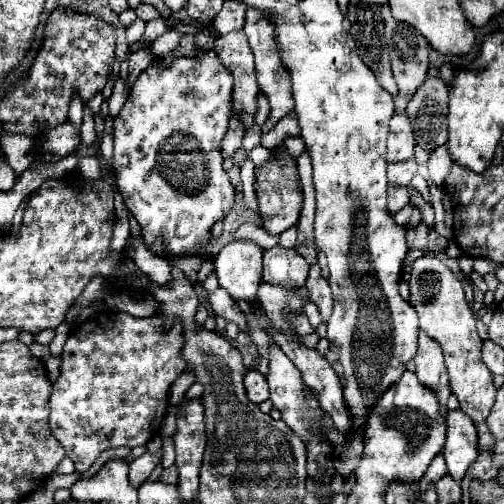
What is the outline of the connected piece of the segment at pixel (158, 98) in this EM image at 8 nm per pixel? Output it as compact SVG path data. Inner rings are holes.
M204 50L198 58L176 58L176 62L170 68L164 68L162 64L154 62L146 72L140 74L140 78L136 80L136 84L132 86L132 92L122 108L122 112L118 114L118 118L114 120L114 174L116 174L116 184L118 190L124 198L124 204L128 206L128 210L134 214L134 218L138 220L140 228L142 228L142 240L148 246L148 250L152 254L174 254L174 256L182 256L182 254L196 254L200 258L214 258L208 252L208 244L210 244L210 230L212 226L222 220L224 216L228 216L228 212L232 210L234 204L234 186L228 178L228 174L222 168L222 152L220 152L220 142L228 130L228 120L232 116L232 74L220 64L216 52L212 50Z

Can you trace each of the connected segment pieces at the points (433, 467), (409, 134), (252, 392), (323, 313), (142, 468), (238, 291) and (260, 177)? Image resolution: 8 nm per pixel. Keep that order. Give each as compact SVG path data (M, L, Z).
M438 454L438 456L432 460L432 464L428 466L428 472L424 474L422 484L424 484L424 486L426 486L426 484L434 484L434 482L438 482L438 480L440 480L444 474L446 474L444 456L442 456L442 454Z
M394 112L390 120L390 134L388 134L388 162L404 162L414 156L414 132L406 112Z
M248 370L246 372L244 386L246 386L246 394L248 394L250 402L254 402L254 404L260 404L260 402L268 400L268 396L270 396L268 382L258 370Z
M320 264L310 266L310 276L306 280L306 290L308 290L310 300L318 306L322 322L326 322L330 318L330 312L332 312L332 292L330 292L330 284L322 278Z
M146 452L144 456L132 460L132 464L130 464L130 482L132 482L132 486L138 488L150 476L150 472L156 468L156 464L160 464L160 462L162 462L160 452L158 454Z
M234 240L218 252L214 260L214 272L220 286L234 300L256 298L258 286L262 282L262 254L264 248L248 240Z
M284 150L284 164L262 164L260 168L256 168L254 176L254 192L258 198L258 214L262 218L262 226L270 234L282 234L298 222L302 210L302 184L298 178L296 160Z

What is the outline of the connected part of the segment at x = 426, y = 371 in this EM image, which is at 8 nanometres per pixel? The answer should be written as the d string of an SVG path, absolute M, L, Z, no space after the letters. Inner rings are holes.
M418 330L418 354L414 358L416 362L416 376L418 380L432 388L440 398L440 410L446 414L446 400L450 396L450 380L444 364L444 354L440 344L432 340L426 332Z

